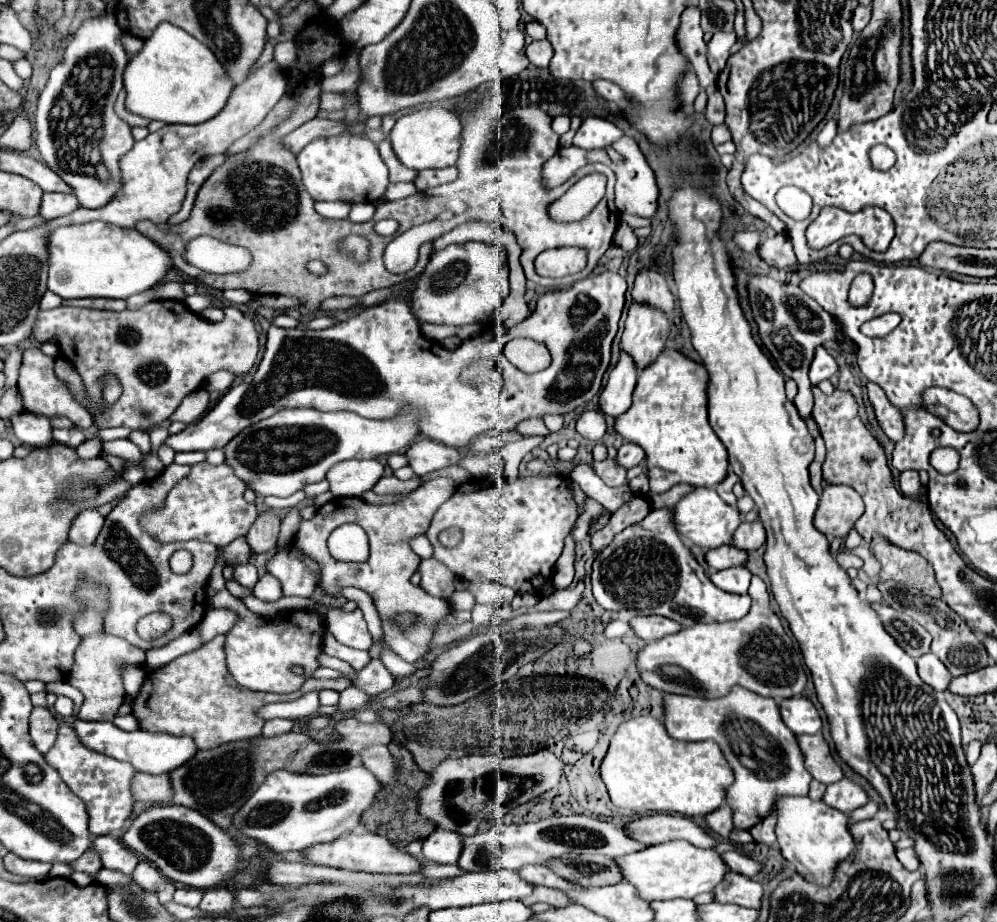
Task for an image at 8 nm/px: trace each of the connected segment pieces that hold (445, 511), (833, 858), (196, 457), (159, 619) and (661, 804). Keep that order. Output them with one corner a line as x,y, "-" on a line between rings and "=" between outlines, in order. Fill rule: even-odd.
534,476
534,478
518,478
514,484
508,484
504,478
476,478
476,480
492,480
492,482
466,482
462,484
448,502
444,502
432,518
432,524
426,532
426,538
434,546
434,558
444,562
456,576
464,580
492,580
502,586
510,586
516,592
536,590
536,586
528,582
538,582
538,592
550,580
550,570
556,564
558,556
564,550
564,540
570,534
578,508
572,502
570,480
564,476
-
444,526
456,526
462,530
462,540
454,548
446,548
440,544
438,534
=
778,796
772,804
772,814
776,816
776,838
782,856
808,880
828,886
838,862
854,850
854,840
846,826
850,824
848,816
808,796
=
178,452
174,458
174,464
198,464
204,460
206,460
204,452
=
148,614
148,616
144,616
144,618
140,620
140,624
138,624
138,634
140,634
144,640
150,640
150,638
162,636
168,628
170,628
168,616
164,616
164,614
=
650,716
624,720
614,732
608,752
600,764
600,776
608,788
610,800
618,808
628,808
636,814
668,812
682,816
706,816
724,802
724,788
732,784
734,776
716,742
680,742
666,734
664,724
-
652,808
684,808
684,810
652,810

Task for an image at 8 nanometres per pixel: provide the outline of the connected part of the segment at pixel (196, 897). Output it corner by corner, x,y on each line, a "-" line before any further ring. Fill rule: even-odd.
178,888
174,894
174,902
184,904
184,906
198,906
202,900
202,890
200,888

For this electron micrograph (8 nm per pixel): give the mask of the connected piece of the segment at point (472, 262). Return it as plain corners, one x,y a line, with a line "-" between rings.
466,242
466,244
450,244
432,254
426,270
418,276
412,298
412,312
420,324
474,324
478,320
486,320
490,314
502,308
502,302
510,294
508,284
508,258
506,250
498,244
484,242

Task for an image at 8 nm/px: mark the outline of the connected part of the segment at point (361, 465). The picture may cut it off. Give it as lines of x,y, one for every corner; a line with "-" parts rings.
346,460
330,468
326,480
336,498
362,496
362,492
370,490
382,478
382,470
378,460

